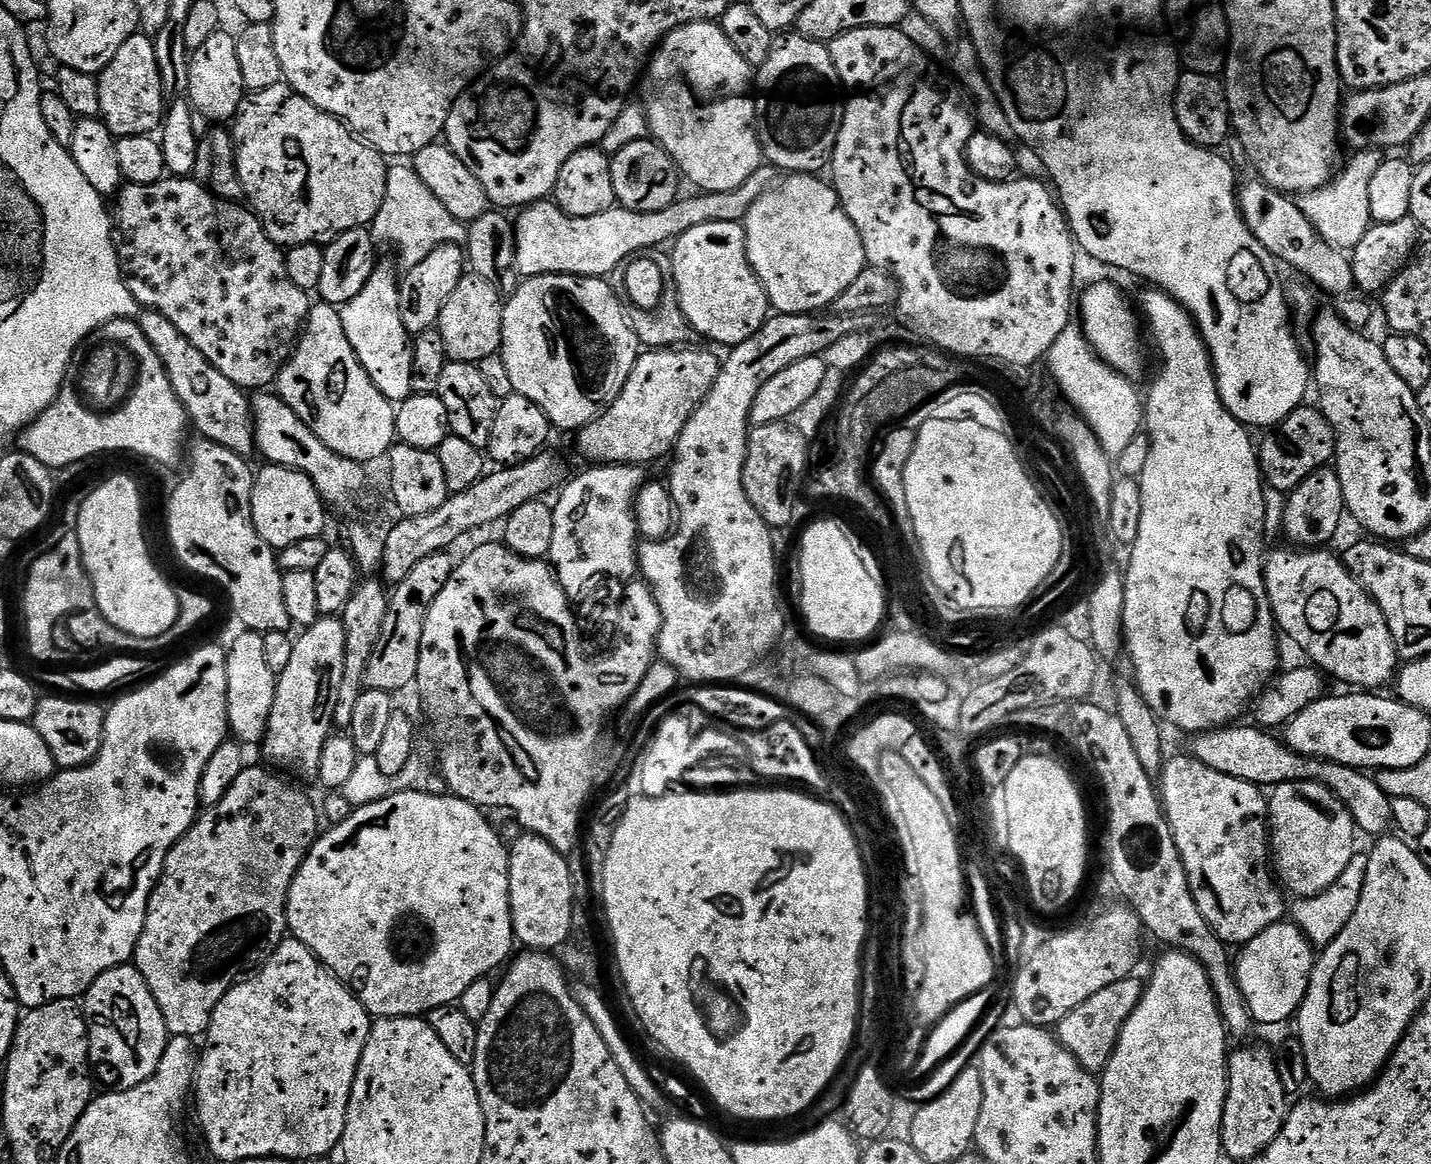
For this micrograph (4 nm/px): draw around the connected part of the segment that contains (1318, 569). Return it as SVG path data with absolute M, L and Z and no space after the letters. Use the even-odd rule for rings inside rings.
M1295 547L1280 548L1277 552L1269 551L1266 556L1264 565L1264 585L1268 588L1268 600L1272 603L1272 611L1275 615L1276 622L1281 633L1284 632L1309 656L1311 663L1315 665L1321 673L1333 676L1336 680L1341 680L1344 684L1353 684L1356 690L1380 690L1383 684L1391 685L1394 677L1398 672L1398 657L1396 655L1396 647L1394 646L1394 638L1390 634L1390 626L1386 622L1386 618L1382 614L1382 610L1378 606L1378 602L1374 602L1374 598L1364 589L1356 580L1356 577L1348 571L1347 567L1335 556L1334 553L1328 552L1332 550L1297 550Z

